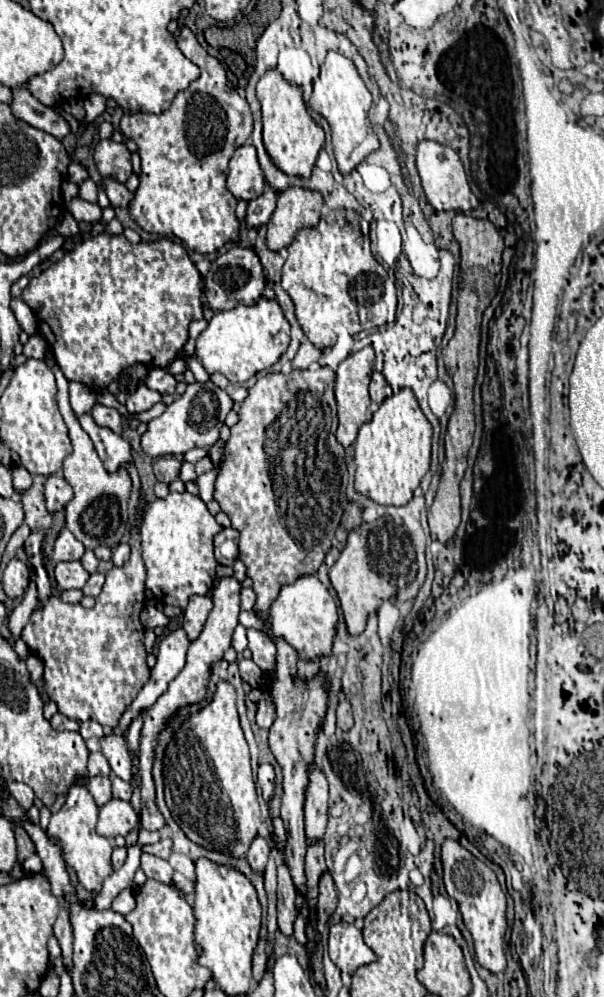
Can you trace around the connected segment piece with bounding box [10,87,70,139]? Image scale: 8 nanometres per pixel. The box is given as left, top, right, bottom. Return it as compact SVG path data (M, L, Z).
M26 87L14 89L14 101L10 107L18 119L54 135L56 139L64 139L66 135L70 135L70 125L52 107L46 107L36 97L32 97Z

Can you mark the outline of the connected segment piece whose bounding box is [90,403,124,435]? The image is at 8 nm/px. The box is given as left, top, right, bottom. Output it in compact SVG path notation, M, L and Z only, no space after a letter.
M96 403L90 413L92 413L92 417L94 417L94 421L96 421L98 425L102 425L102 427L106 427L106 429L112 429L114 433L120 433L120 435L122 435L122 431L124 431L124 421L122 421L122 415L120 415L114 407L106 407L106 405Z

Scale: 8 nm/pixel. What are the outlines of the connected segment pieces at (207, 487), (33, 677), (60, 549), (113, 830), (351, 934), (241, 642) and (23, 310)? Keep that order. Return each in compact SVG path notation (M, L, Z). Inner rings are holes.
M210 469L206 473L202 473L198 479L196 479L196 485L200 489L200 497L204 503L208 503L214 495L214 483L216 483L216 477L218 477L218 469Z
M30 655L26 659L26 667L28 667L28 673L30 673L30 681L36 683L36 681L42 679L42 663L34 655Z
M64 527L54 543L54 563L60 563L60 561L78 561L82 555L84 555L86 547Z
M110 799L102 809L96 825L96 833L104 837L126 837L138 827L138 815L128 801Z
M336 923L330 927L328 953L336 967L344 973L354 973L358 967L376 961L374 951L364 943L362 931L354 923Z
M242 625L236 627L234 635L232 635L232 647L236 649L238 657L242 657L242 651L248 647L248 639L246 639L246 629Z
M12 299L12 313L14 313L14 317L16 317L16 321L20 323L20 329L22 329L24 333L28 333L30 337L38 333L36 317L34 317L32 309L30 309L26 303L22 303L20 299Z

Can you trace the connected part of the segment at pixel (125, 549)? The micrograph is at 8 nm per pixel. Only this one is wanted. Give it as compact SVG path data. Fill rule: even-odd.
M120 543L120 545L112 551L112 563L114 563L116 567L124 565L124 563L128 561L128 557L130 557L130 547L128 547L126 543Z

